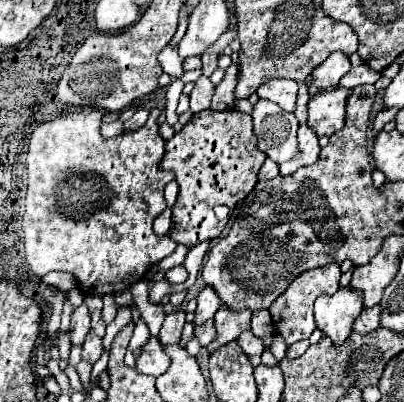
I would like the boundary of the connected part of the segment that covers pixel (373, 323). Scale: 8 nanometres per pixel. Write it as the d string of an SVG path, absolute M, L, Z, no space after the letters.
M379 306L375 308L363 308L363 312L355 318L355 332L367 334L379 328Z

